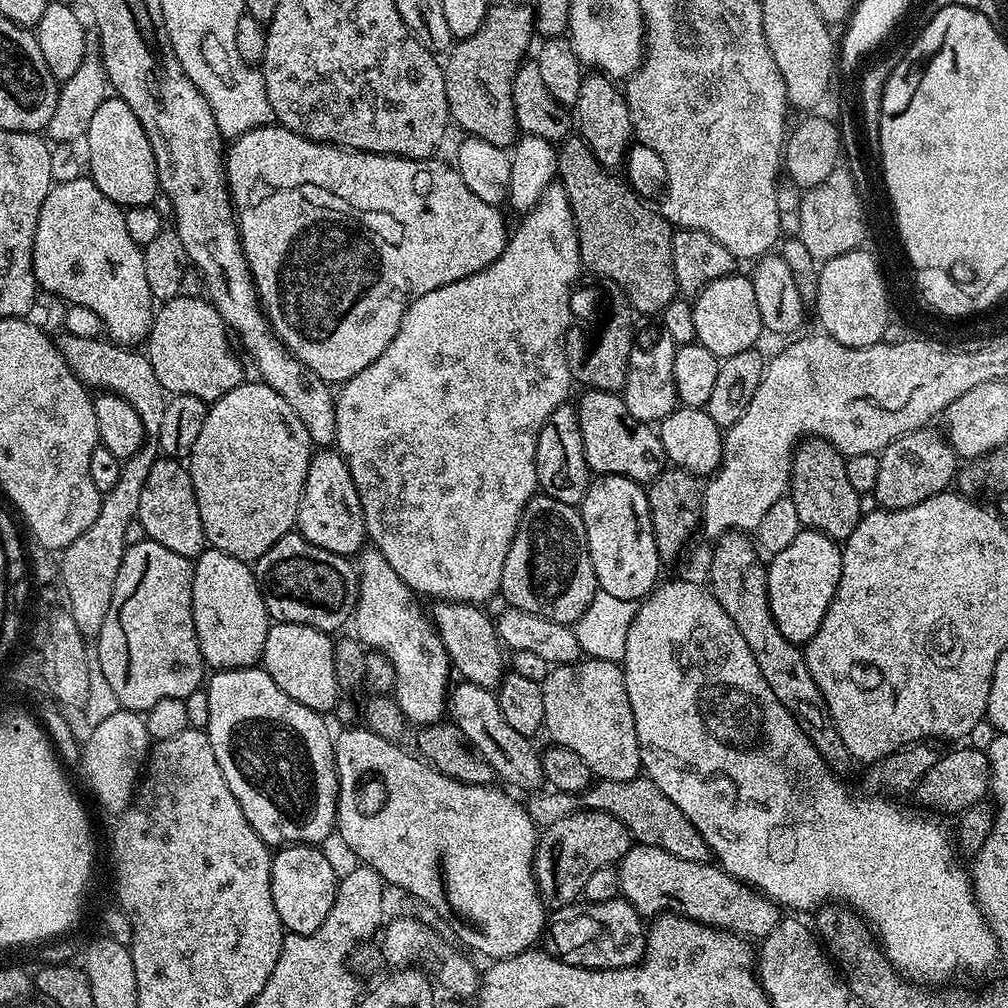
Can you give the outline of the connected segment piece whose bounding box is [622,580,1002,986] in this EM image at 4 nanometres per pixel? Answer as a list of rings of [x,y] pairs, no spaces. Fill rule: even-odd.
[[[688,580],[664,583],[657,583],[649,596],[644,597],[637,616],[630,624],[622,661],[626,694],[630,698],[630,710],[634,710],[634,730],[638,734],[640,762],[647,779],[653,780],[658,790],[662,790],[662,794],[666,794],[666,798],[670,798],[670,802],[674,802],[674,806],[678,806],[678,810],[682,810],[682,814],[686,814],[686,818],[700,831],[715,863],[734,879],[749,884],[784,910],[797,908],[800,912],[811,913],[832,901],[851,908],[872,929],[885,958],[893,968],[913,984],[944,986],[955,972],[984,972],[987,968],[994,967],[996,959],[1002,955],[1000,941],[996,939],[983,910],[976,902],[969,869],[960,865],[961,857],[954,851],[950,836],[944,833],[943,826],[938,821],[923,816],[928,815],[923,811],[915,812],[912,808],[895,804],[892,801],[895,799],[887,795],[859,796],[858,793],[851,792],[840,781],[843,779],[824,761],[822,754],[818,754],[814,742],[810,742],[792,712],[786,710],[786,706],[778,702],[774,690],[766,686],[766,678],[762,678],[762,670],[758,670],[758,662],[754,662],[754,654],[750,654],[746,638],[742,638],[738,626],[734,626],[734,618],[722,610],[711,591],[707,587],[699,588]]]

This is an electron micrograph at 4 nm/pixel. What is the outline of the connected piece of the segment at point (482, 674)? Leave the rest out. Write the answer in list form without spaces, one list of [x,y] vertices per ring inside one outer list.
[[[436,600],[430,608],[430,619],[448,649],[448,662],[460,671],[461,681],[493,690],[499,689],[506,675],[506,652],[496,632],[497,621],[483,607],[475,604],[459,604],[457,600]]]

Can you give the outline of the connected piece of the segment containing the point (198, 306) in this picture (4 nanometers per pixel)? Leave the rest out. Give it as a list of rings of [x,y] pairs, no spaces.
[[[179,295],[165,301],[153,315],[146,341],[148,361],[165,393],[194,396],[211,404],[242,384],[244,372],[228,344],[227,335],[223,318],[205,297],[196,299]]]

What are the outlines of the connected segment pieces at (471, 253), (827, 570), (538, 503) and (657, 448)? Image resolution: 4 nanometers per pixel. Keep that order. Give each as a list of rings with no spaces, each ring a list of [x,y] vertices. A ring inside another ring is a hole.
[[[273,122],[235,137],[227,145],[224,177],[228,179],[228,192],[232,196],[232,207],[236,209],[236,226],[240,230],[242,250],[250,266],[256,297],[260,299],[260,307],[264,309],[272,331],[289,352],[294,353],[307,368],[314,370],[318,378],[332,386],[343,385],[344,381],[354,378],[358,370],[366,370],[366,366],[370,366],[370,362],[374,362],[374,358],[378,358],[378,354],[382,354],[382,350],[390,346],[394,334],[398,334],[402,314],[406,314],[408,307],[418,298],[422,298],[422,294],[430,294],[430,290],[438,290],[438,286],[446,286],[450,282],[458,282],[470,274],[480,272],[496,261],[508,245],[510,228],[504,225],[501,209],[482,202],[466,186],[457,169],[451,163],[443,164],[440,158],[407,160],[401,156],[356,152],[352,148],[340,148],[336,144],[323,144],[299,136]]]
[[[802,530],[786,550],[771,557],[772,564],[770,560],[767,565],[770,614],[774,614],[778,630],[782,630],[782,638],[803,646],[818,634],[842,574],[841,551],[841,545],[829,536]]]
[[[543,494],[533,496],[524,507],[520,529],[510,542],[506,566],[502,566],[499,593],[505,596],[509,608],[572,626],[582,618],[597,591],[579,507]]]
[[[597,388],[585,391],[580,404],[575,405],[582,430],[582,446],[589,469],[596,474],[625,476],[641,486],[647,486],[664,471],[666,457],[659,435],[653,425],[644,424],[626,410],[623,395],[603,392]]]

